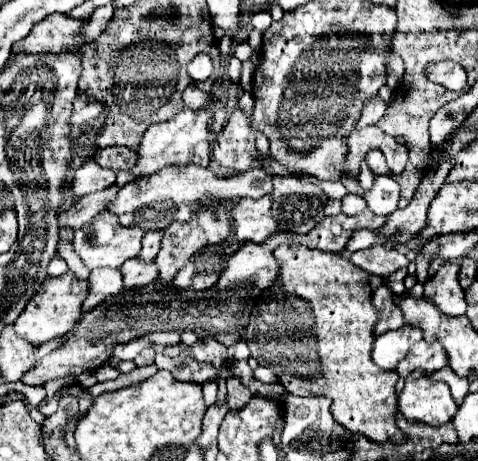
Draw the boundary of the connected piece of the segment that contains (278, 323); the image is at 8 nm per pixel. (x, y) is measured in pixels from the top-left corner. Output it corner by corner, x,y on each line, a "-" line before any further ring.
280,246
274,250
278,260
280,290
264,290
250,312
246,342
260,366
270,368
286,392
296,396
326,396
332,400
330,412
346,430
360,432
368,440
384,444
404,444
406,438
396,426
396,380
394,370
384,370
372,362
374,324
378,312
370,302
370,274
334,252
320,252
306,246

